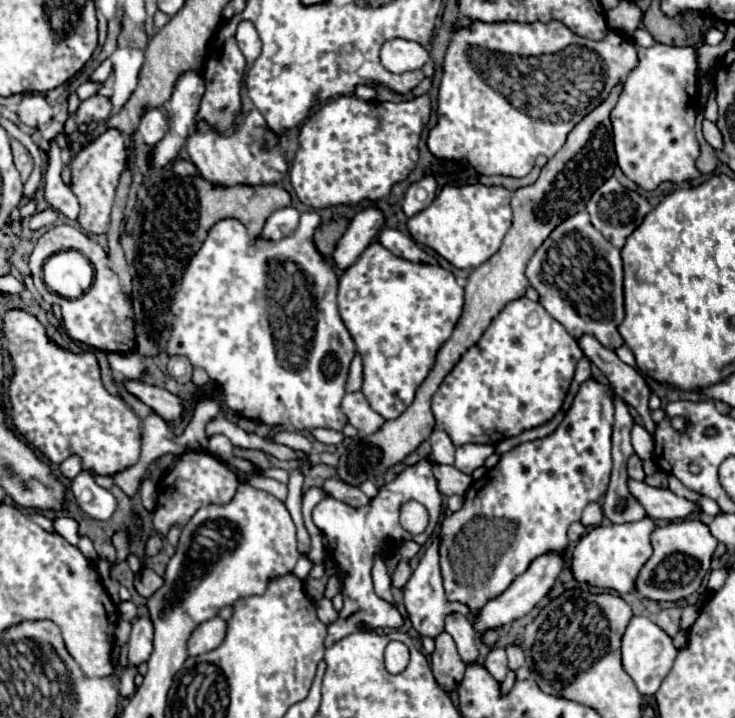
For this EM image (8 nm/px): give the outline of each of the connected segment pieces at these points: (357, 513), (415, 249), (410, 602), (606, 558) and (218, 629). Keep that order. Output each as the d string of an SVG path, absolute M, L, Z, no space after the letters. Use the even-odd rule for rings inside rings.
M420 460L414 466L408 466L404 472L396 476L390 484L384 484L374 500L370 500L368 506L362 508L352 508L332 496L324 496L312 510L312 520L318 526L318 530L324 534L324 540L328 544L328 550L332 552L338 568L338 576L342 580L342 596L344 596L344 608L338 614L338 620L328 626L328 636L326 636L326 646L332 646L340 638L352 634L352 632L374 632L376 628L400 628L402 626L402 616L396 608L392 608L388 602L380 600L374 594L372 588L372 560L380 552L380 548L386 544L386 538L392 540L414 540L420 546L434 534L438 526L438 518L442 512L442 494L436 488L434 474L430 470L430 460ZM408 500L416 500L426 506L430 514L430 524L422 534L410 534L406 532L400 522L398 522L398 512L400 506L406 504Z
M386 228L382 230L380 234L380 244L384 248L388 248L392 254L396 256L402 256L404 260L410 260L410 262L422 262L422 264L438 264L434 256L430 256L428 252L424 252L418 242L406 234L402 234L400 230L392 230L392 228Z
M438 538L432 540L432 544L426 548L420 564L412 572L408 584L404 586L404 608L408 612L408 618L414 626L414 630L424 638L436 638L444 630L444 620L448 614L454 612L466 612L466 608L458 602L448 602L444 588L442 588L442 574L440 574L440 560L438 560Z
M650 518L632 524L610 524L588 530L588 534L584 534L574 548L572 576L578 582L586 582L596 588L604 588L604 590L610 588L620 594L634 592L632 582L636 580L640 566L644 566L644 562L652 556L652 546L648 542L652 530L654 530L654 522Z
M220 616L208 622L202 622L188 640L188 654L198 656L204 652L210 652L220 646L224 636L226 636L226 620L222 620Z

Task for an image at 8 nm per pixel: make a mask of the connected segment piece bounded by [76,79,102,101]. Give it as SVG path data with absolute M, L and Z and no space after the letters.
M88 79L86 82L84 82L82 85L78 87L76 90L76 94L79 97L81 101L85 100L86 98L89 98L93 95L95 95L99 87L102 86L102 83L93 82L90 79Z

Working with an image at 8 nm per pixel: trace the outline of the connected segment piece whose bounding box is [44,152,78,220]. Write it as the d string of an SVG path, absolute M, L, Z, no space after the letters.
M58 152L58 156L54 156L54 160L50 160L48 172L44 176L44 196L46 196L46 202L54 210L58 210L60 214L64 214L70 220L76 220L76 216L78 216L78 198L62 182L60 170L62 170L62 160L60 160L60 152Z

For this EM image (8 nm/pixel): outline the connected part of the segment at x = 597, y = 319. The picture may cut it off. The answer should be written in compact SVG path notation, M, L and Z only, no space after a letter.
M578 212L554 228L526 268L530 286L538 290L540 304L552 318L556 318L574 338L580 338L580 334L592 334L610 350L624 344L618 334L618 324L624 320L622 260L618 256L620 250L602 238L588 214Z

